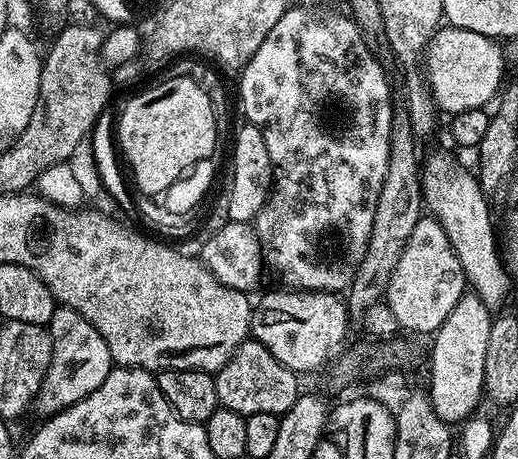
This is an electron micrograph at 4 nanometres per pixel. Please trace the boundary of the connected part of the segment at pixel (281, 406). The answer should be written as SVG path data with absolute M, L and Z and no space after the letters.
M254 339L243 341L241 347L221 367L218 373L214 374L215 386L217 387L217 399L222 408L229 411L237 411L241 416L249 415L273 415L280 418L297 403L300 397L300 378L289 367L285 367L262 345Z

